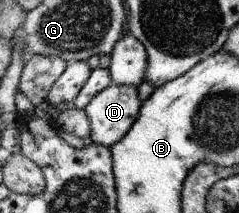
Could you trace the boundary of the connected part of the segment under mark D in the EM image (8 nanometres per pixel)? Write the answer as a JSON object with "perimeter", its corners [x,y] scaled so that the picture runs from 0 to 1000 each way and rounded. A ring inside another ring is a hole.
{"perimeter":[[[464,394],[406,437],[351,512],[381,582],[389,671],[452,695],[481,685],[565,587],[586,540],[577,408]]]}

